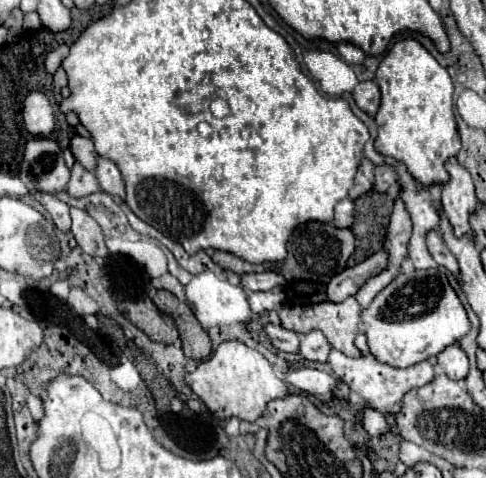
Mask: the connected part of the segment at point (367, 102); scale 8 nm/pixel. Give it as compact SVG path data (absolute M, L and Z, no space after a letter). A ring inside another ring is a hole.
M361 81L353 91L353 99L363 111L367 111L373 117L379 109L379 103L381 103L377 83L375 81Z

